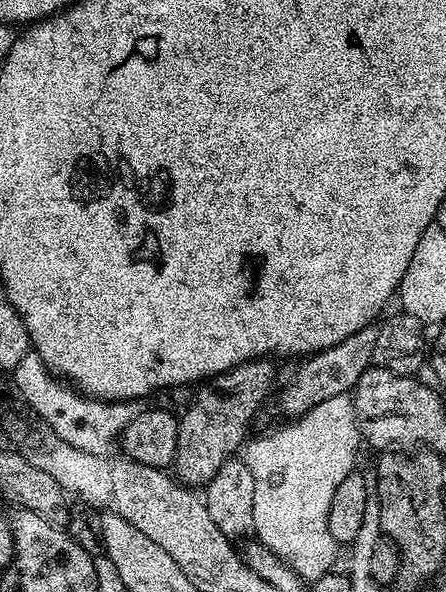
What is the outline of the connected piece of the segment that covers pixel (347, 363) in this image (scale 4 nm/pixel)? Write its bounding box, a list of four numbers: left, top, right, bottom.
[280,325,377,420]

